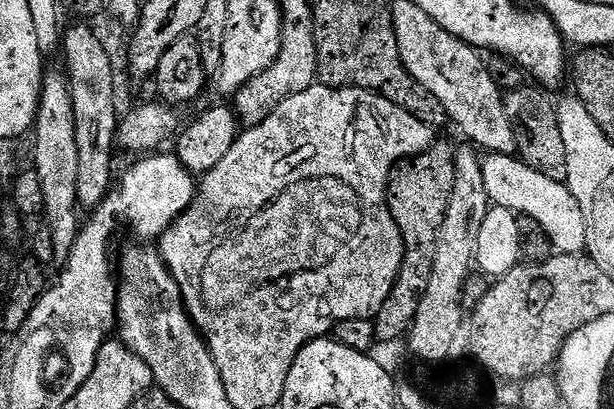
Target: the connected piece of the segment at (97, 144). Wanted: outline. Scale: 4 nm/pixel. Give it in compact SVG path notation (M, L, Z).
M75 27L67 32L61 39L61 52L65 55L65 73L70 85L70 93L73 97L74 111L74 133L77 142L77 199L79 207L85 211L95 210L103 203L103 200L110 194L113 179L111 183L111 169L113 167L113 149L116 148L118 138L118 120L119 116L115 111L113 100L113 67L105 50L103 50L99 40L95 38L95 33L90 27Z

